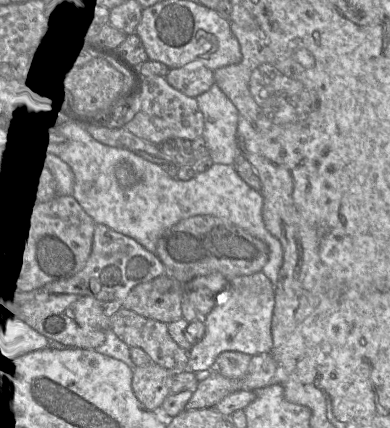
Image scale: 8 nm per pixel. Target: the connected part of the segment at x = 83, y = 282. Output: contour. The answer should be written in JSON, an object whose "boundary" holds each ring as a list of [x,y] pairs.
{"boundary":[[[96,224],[92,250],[85,267],[72,277],[49,282],[41,289],[54,294],[92,296],[101,303],[123,301],[129,292],[141,283],[165,274],[165,267],[155,253],[149,252],[135,239],[116,232],[103,224]]]}

